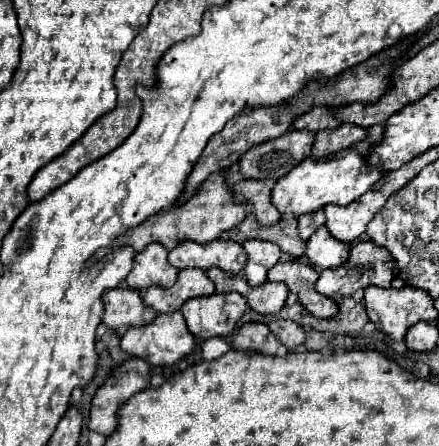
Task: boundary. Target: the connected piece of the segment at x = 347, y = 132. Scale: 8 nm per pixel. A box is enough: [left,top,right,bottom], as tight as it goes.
[311,124,367,158]

